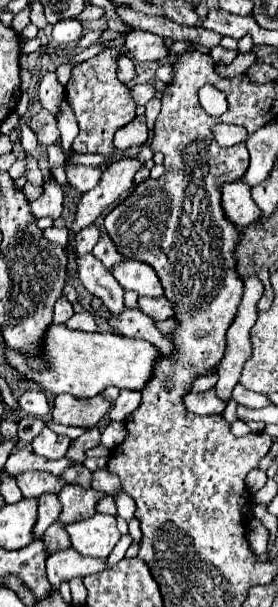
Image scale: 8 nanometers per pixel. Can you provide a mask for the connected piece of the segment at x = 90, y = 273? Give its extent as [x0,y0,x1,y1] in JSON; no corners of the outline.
[78,252,124,314]

